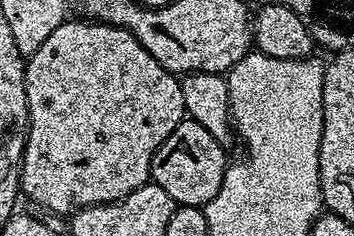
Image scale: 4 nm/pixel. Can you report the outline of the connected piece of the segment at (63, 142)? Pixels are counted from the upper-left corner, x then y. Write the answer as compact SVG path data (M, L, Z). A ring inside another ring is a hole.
M66 19L46 38L46 43L34 51L32 57L27 58L24 67L24 82L26 83L26 103L28 104L28 142L24 148L24 162L20 165L20 191L26 198L29 197L36 205L49 209L52 213L65 213L71 215L80 209L91 205L108 205L111 201L121 201L126 195L138 191L138 187L149 184L152 176L152 160L162 147L162 143L178 127L180 121L185 120L184 104L182 103L182 87L177 74L166 71L130 31L113 25L100 25L91 19L84 21L72 21Z

